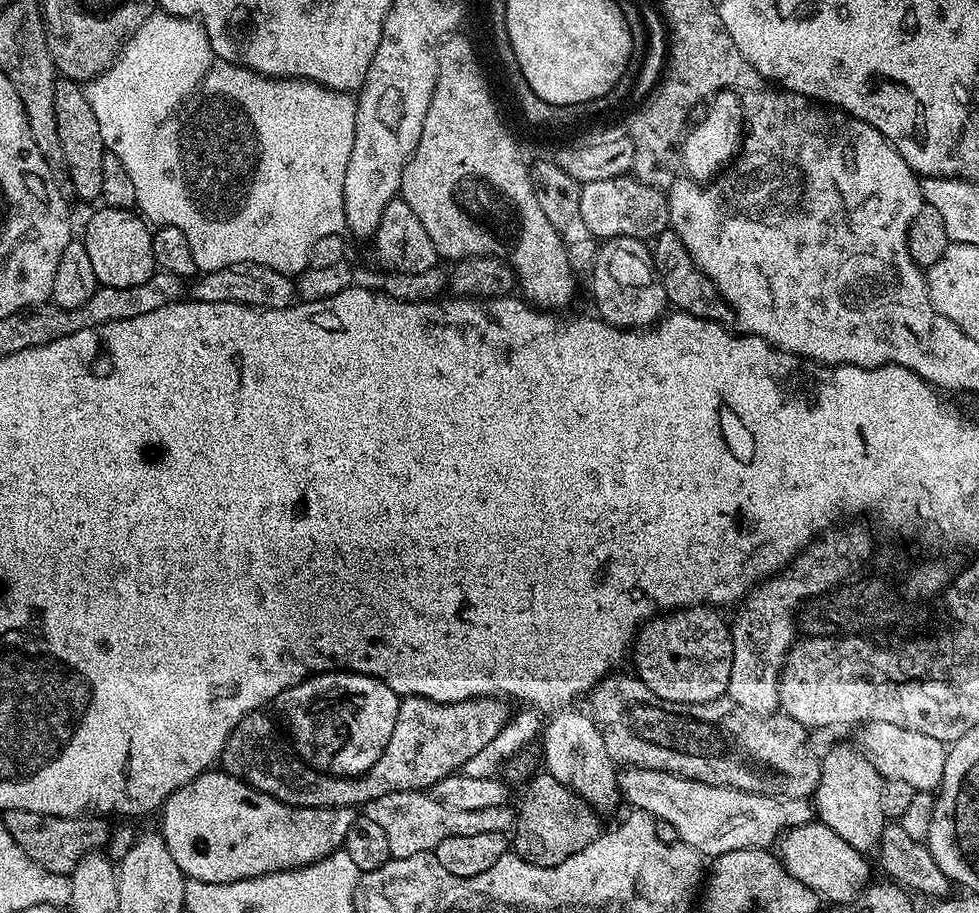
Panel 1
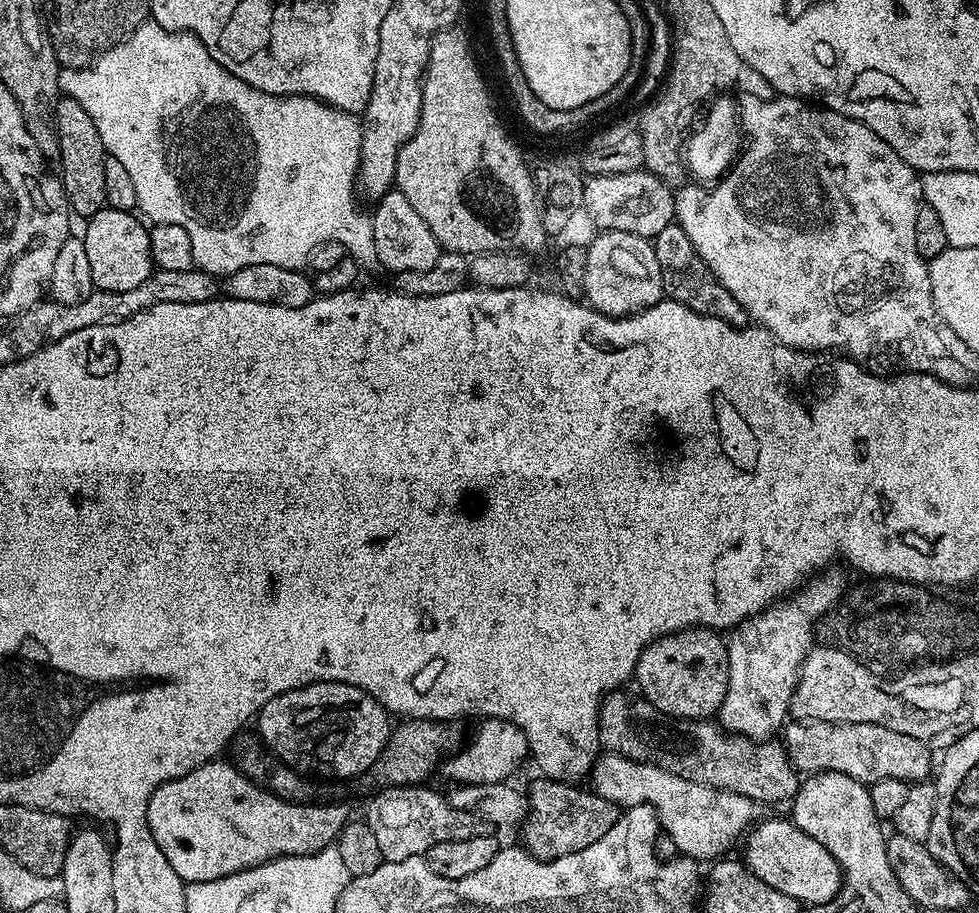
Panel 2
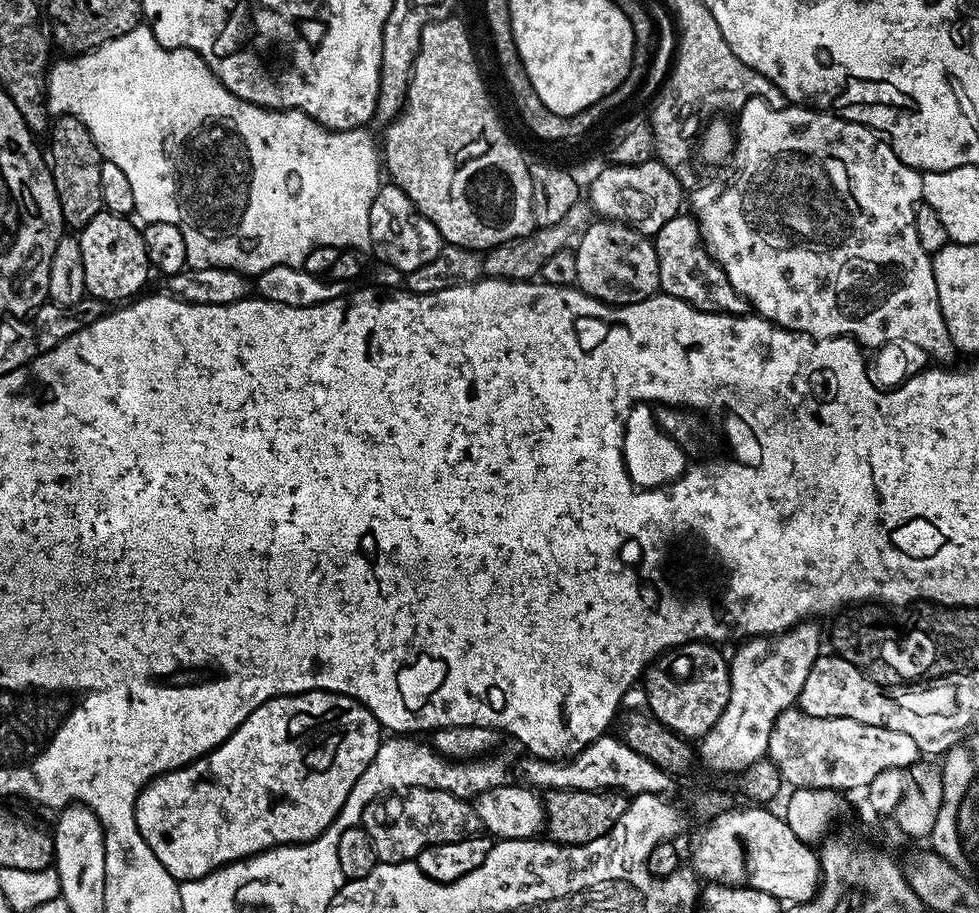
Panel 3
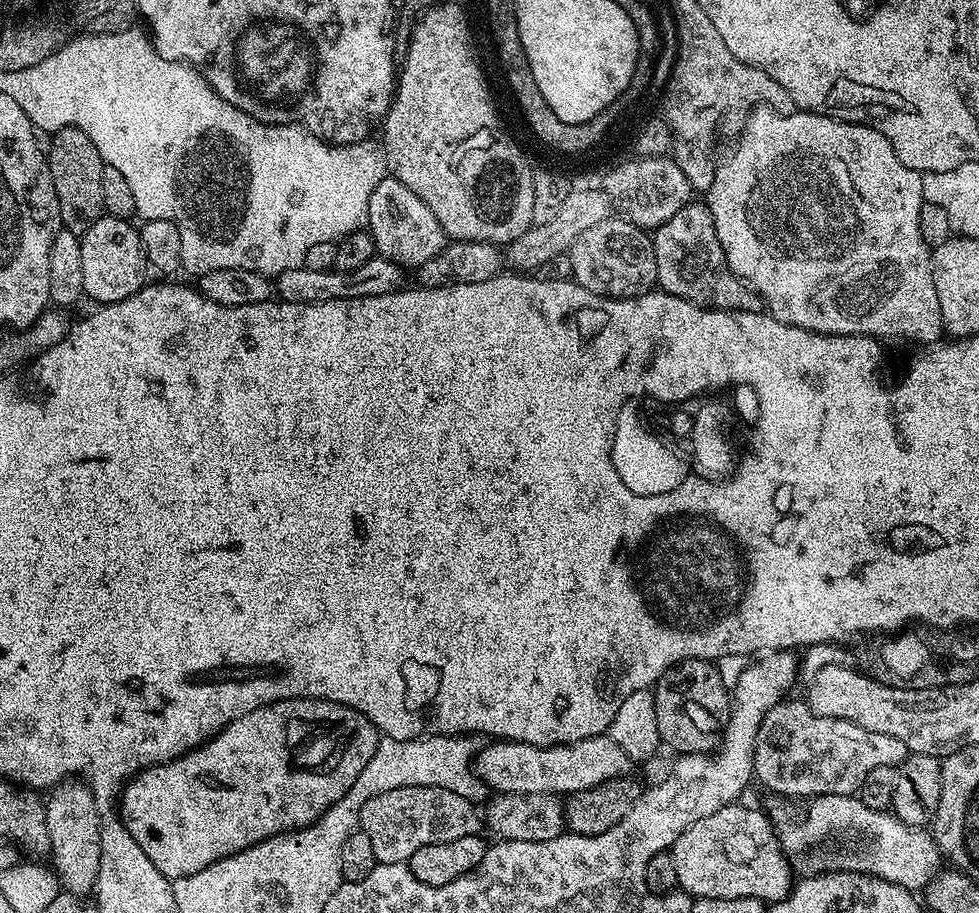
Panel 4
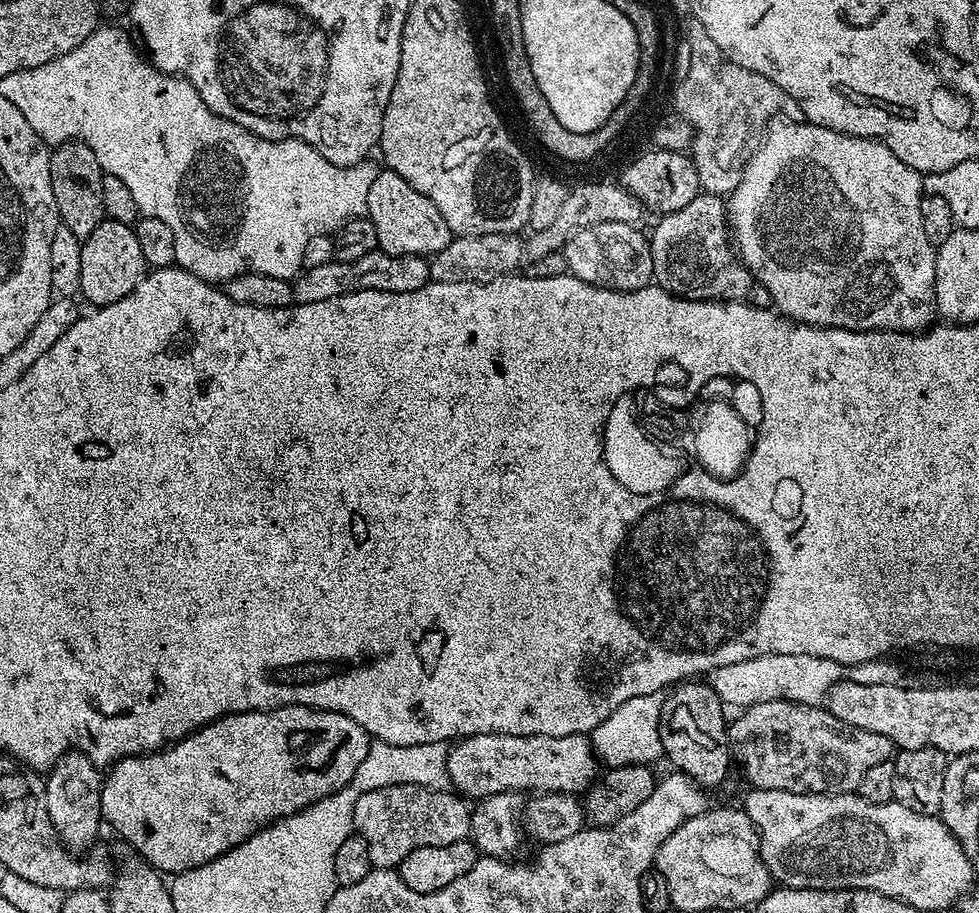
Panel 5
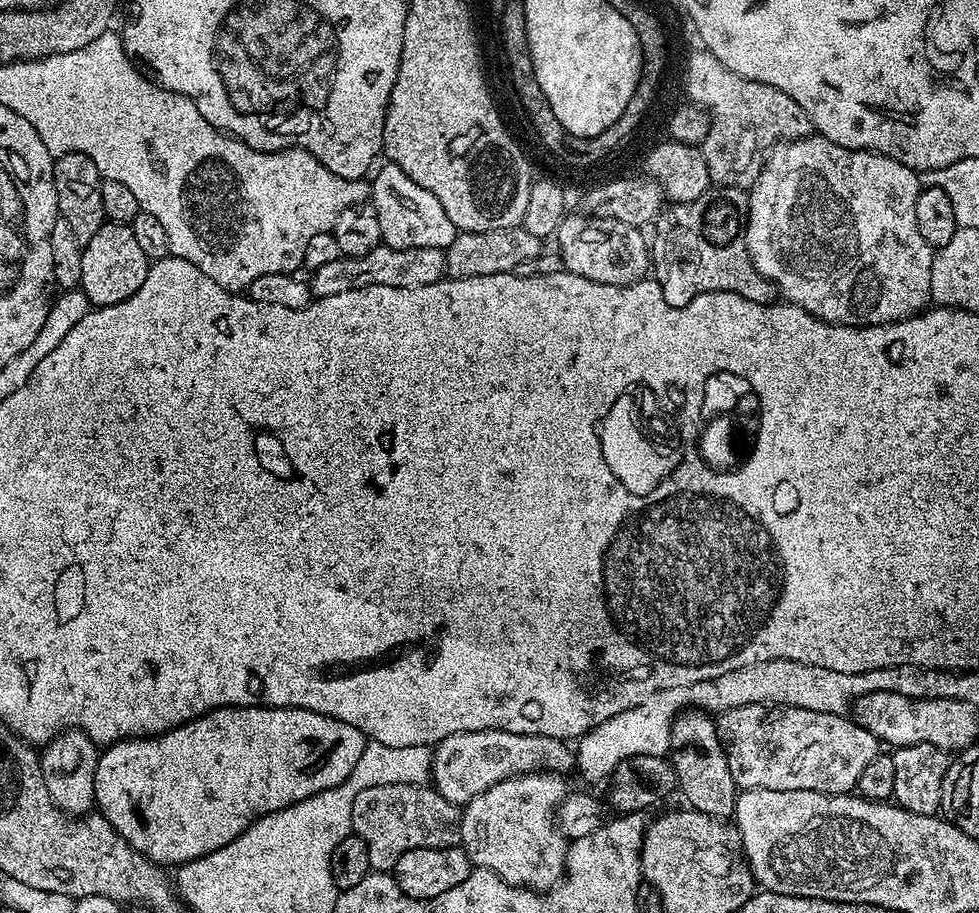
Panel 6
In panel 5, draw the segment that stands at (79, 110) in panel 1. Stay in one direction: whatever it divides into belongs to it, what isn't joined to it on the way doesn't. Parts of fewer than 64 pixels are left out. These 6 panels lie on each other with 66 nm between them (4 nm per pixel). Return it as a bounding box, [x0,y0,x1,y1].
[50,140,106,237]

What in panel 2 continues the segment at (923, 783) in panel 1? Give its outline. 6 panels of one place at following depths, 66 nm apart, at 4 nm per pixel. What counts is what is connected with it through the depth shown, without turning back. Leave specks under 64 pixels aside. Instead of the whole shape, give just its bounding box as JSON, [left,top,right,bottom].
[783,720,934,786]

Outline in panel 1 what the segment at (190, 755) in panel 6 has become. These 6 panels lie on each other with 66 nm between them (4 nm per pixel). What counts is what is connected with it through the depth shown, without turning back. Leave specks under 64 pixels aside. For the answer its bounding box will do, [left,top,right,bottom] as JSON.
[158,672,396,884]

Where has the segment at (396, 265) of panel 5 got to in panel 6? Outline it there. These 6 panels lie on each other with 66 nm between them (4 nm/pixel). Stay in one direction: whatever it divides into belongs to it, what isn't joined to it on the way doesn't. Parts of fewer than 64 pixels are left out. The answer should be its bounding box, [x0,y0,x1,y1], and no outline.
[310,246,445,298]

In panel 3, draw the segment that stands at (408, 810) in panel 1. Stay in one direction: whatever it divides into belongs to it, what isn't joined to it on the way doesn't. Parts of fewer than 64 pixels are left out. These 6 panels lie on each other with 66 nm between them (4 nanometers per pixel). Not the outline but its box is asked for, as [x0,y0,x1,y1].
[362,788,482,864]

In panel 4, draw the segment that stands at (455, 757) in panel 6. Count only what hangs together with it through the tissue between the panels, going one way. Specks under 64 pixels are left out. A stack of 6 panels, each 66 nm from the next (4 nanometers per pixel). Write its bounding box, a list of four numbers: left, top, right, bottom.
[474,734,632,796]

